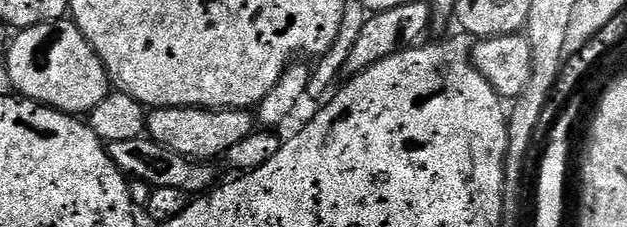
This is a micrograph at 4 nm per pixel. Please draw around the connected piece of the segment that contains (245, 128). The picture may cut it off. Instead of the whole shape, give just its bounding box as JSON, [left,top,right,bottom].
[147,109,254,163]

